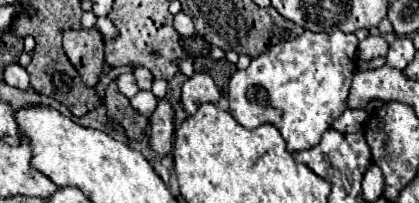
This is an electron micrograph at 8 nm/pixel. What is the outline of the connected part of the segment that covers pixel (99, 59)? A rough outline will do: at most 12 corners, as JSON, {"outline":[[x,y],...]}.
{"outline":[[96,27],[64,31],[64,53],[90,87],[104,65]]}

